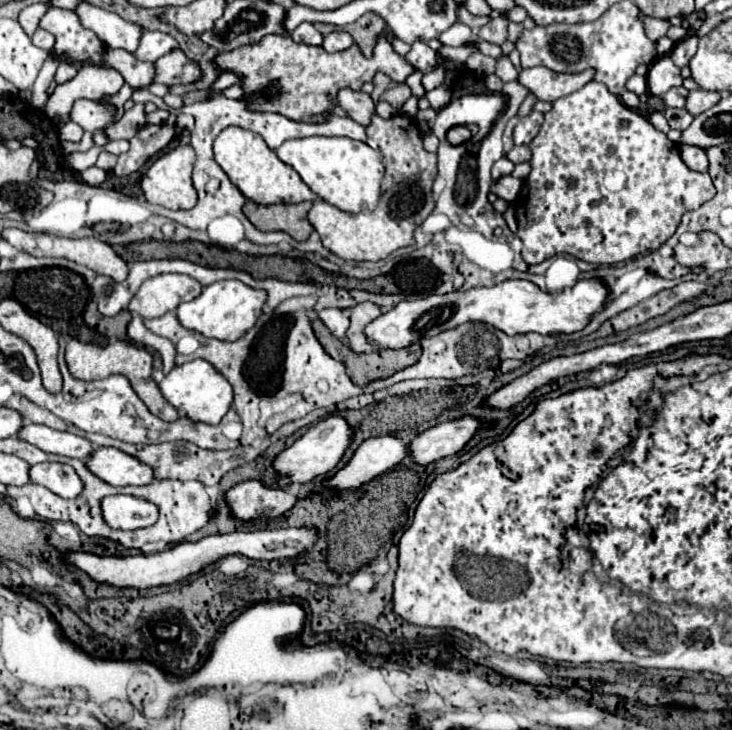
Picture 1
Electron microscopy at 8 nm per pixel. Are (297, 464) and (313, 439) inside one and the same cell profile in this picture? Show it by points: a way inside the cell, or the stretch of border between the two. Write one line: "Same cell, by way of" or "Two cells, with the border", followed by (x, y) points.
Same cell, by way of (307, 452)

